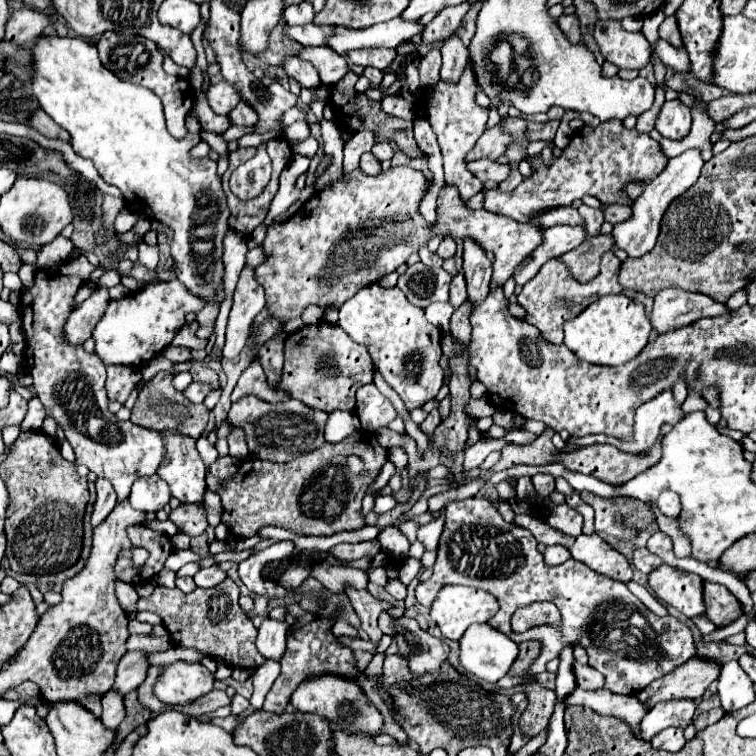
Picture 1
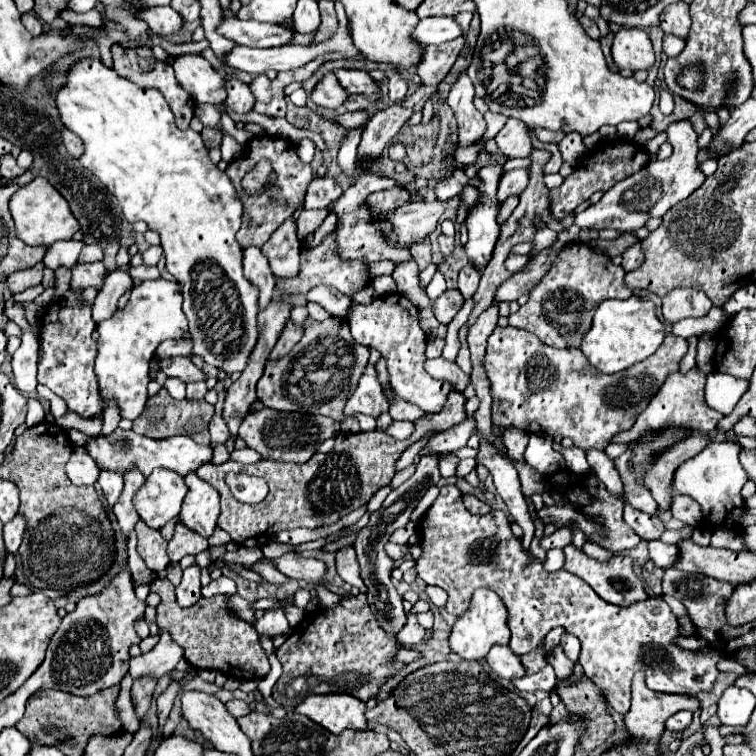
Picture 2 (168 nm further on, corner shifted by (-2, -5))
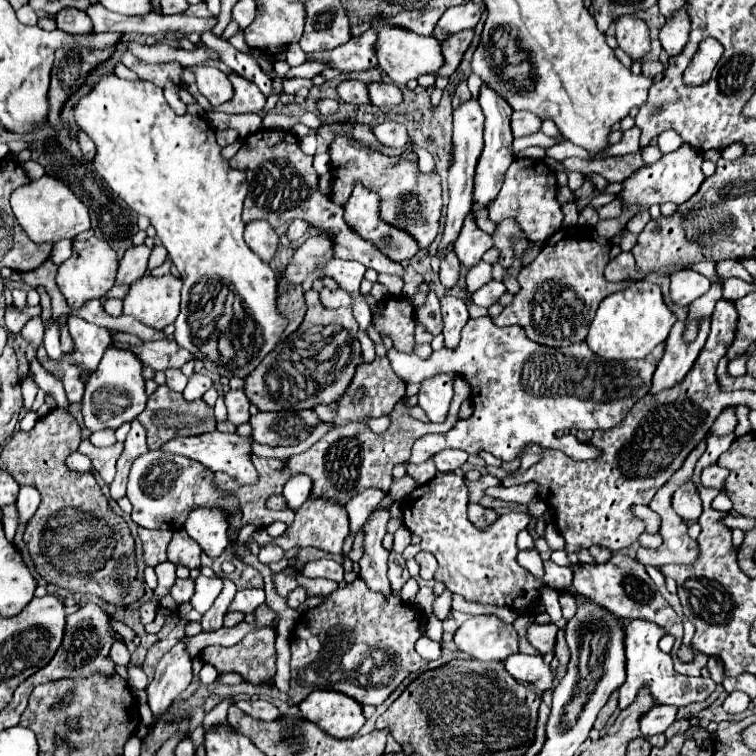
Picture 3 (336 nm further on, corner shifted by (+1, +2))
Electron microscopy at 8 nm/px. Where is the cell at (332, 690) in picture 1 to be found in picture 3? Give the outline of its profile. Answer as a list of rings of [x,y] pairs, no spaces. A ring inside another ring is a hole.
[[[314,690],[298,708],[306,720],[338,740],[352,738],[366,722],[362,706],[334,690]]]

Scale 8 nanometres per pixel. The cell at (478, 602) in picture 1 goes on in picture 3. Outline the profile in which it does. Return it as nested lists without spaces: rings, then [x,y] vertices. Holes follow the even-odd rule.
[[[470,616],[454,634],[456,646],[470,654],[476,660],[498,660],[504,662],[508,656],[518,654],[518,632],[514,630],[512,624],[504,624],[496,616]]]

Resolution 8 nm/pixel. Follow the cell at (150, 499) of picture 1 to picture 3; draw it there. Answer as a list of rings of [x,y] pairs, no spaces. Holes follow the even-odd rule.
[[[150,450],[140,458],[136,458],[136,462],[132,464],[126,496],[132,502],[132,520],[136,522],[136,526],[142,526],[148,530],[160,530],[160,528],[180,530],[186,524],[186,518],[192,510],[218,508],[228,522],[230,542],[234,546],[236,556],[248,566],[254,566],[258,570],[264,568],[264,564],[260,564],[258,558],[244,544],[238,542],[236,532],[242,522],[238,498],[232,492],[220,492],[214,482],[214,472],[208,470],[204,464],[164,450]]]

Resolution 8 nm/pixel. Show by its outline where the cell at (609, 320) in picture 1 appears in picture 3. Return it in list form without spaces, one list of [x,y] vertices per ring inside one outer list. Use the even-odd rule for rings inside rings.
[[[648,280],[632,282],[628,288],[614,292],[600,302],[596,318],[586,338],[590,350],[606,360],[640,360],[668,338],[670,328],[676,322],[676,314],[666,306],[658,284]]]

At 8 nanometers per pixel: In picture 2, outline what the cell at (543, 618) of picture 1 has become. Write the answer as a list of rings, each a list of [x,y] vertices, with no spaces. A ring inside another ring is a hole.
[[[553,627],[553,629],[545,635],[545,657],[549,657],[551,651],[559,645],[559,639],[561,639],[563,633],[565,633],[563,627]]]

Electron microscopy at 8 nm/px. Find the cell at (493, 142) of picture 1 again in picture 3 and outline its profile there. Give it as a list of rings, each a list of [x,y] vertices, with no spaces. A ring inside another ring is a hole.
[[[514,112],[512,114],[514,138],[534,134],[534,132],[540,130],[540,126],[542,126],[542,120],[536,114],[532,114],[532,112]]]

